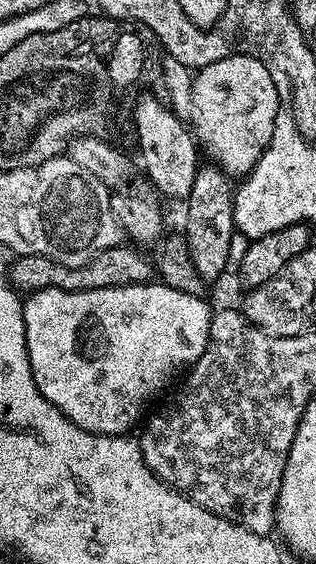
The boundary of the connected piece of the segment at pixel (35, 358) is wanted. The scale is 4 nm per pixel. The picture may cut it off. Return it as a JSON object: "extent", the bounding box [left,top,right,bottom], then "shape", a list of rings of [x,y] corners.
{"extent":[22,283,212,437],"shape":[[[161,283],[125,285],[124,287],[97,289],[96,291],[76,291],[75,293],[67,289],[41,289],[29,294],[22,302],[22,318],[24,319],[24,331],[26,332],[28,359],[32,367],[32,375],[36,379],[38,392],[44,395],[44,399],[48,399],[48,403],[52,403],[56,409],[61,411],[62,415],[69,419],[71,425],[79,425],[84,431],[99,433],[105,437],[120,437],[129,434],[131,432],[130,428],[134,424],[137,426],[143,420],[147,410],[151,408],[151,406],[149,407],[150,400],[177,373],[179,375],[185,374],[190,366],[196,364],[200,359],[200,355],[204,355],[210,338],[211,316],[212,308],[210,309],[206,299],[196,295],[184,295],[184,291],[176,291],[172,287]]]}

